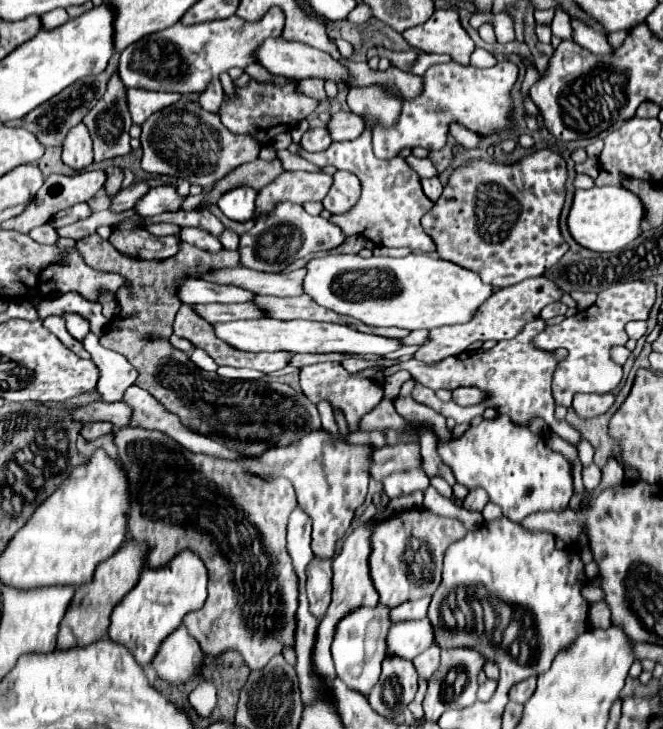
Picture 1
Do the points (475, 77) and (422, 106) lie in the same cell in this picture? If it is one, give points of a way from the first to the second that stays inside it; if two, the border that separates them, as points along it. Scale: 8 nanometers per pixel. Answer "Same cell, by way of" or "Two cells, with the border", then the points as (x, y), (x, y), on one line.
Same cell, by way of (455, 101)

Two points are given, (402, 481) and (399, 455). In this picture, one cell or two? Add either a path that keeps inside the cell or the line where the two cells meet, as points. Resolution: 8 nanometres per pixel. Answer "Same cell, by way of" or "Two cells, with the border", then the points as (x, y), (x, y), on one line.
Two cells, with the border (381, 481), (385, 477), (391, 476), (396, 472), (412, 471), (414, 468), (423, 467)

